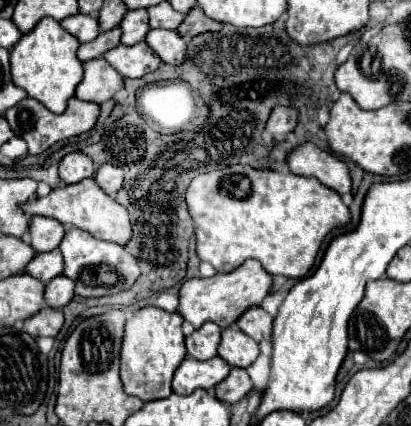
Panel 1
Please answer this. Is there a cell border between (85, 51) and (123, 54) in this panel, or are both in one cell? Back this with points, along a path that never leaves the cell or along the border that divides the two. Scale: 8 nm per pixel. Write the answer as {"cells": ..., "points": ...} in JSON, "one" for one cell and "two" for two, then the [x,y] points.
{"cells":"two","points":[[103,57],[104,53],[107,53],[110,49],[116,48],[121,42]]}

